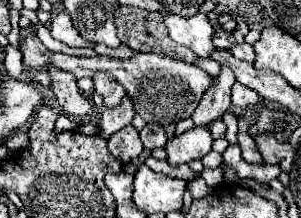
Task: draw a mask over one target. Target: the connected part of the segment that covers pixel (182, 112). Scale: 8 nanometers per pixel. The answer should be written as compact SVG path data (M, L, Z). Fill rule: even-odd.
M36 34L20 40L20 48L22 48L26 68L44 70L48 66L60 66L60 70L66 70L66 72L74 74L76 78L92 76L94 72L100 72L100 70L112 74L126 88L128 96L134 102L136 114L140 114L146 122L160 124L160 126L176 124L176 122L188 118L196 110L202 94L214 82L214 78L210 74L206 74L202 68L174 60L170 56L162 56L162 54L134 54L128 60L118 60L118 58L110 58L110 56L78 58L78 56L70 56L70 54L48 52Z

